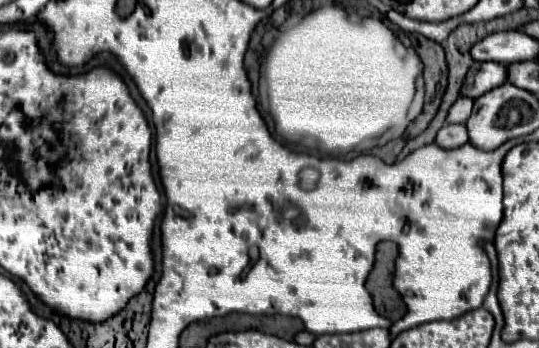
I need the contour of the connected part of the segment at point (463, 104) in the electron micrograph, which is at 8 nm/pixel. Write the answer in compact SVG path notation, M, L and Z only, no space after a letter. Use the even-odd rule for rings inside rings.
M460 96L454 106L450 108L450 114L448 114L448 122L466 122L470 118L470 112L472 112L472 106L474 106L474 98L468 98L468 96Z

